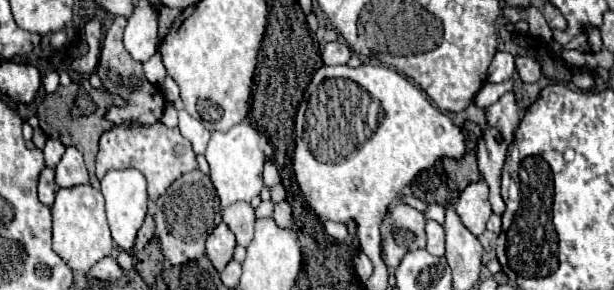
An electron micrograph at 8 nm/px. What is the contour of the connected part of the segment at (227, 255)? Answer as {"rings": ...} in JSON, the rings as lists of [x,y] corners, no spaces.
{"rings":[[[221,222],[207,238],[207,258],[221,272],[233,258],[233,250],[235,250],[235,236],[231,234],[229,226]]]}

